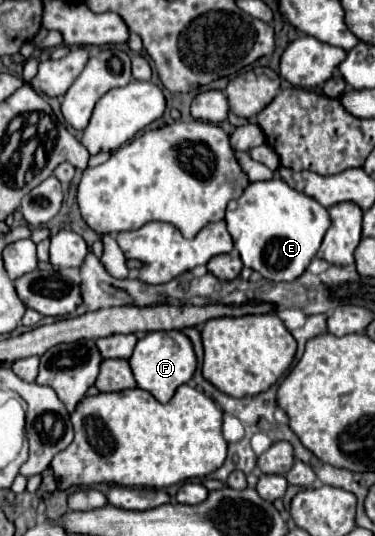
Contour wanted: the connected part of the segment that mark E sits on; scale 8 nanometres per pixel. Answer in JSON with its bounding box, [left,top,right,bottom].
[225,178,331,282]

